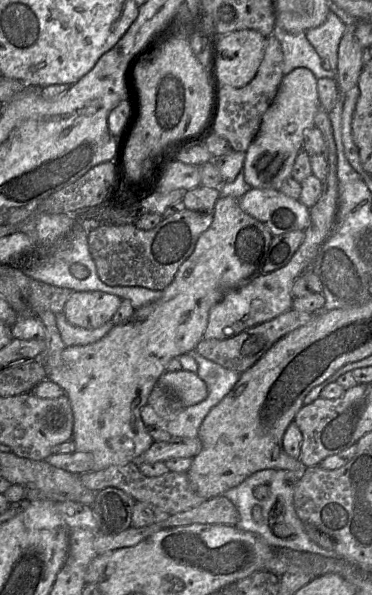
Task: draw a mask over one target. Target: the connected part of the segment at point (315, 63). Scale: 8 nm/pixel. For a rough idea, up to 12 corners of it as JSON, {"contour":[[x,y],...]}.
{"contour":[[275,25],[282,48],[284,76],[309,69],[317,79],[337,78],[323,69],[306,32],[290,33]]}

